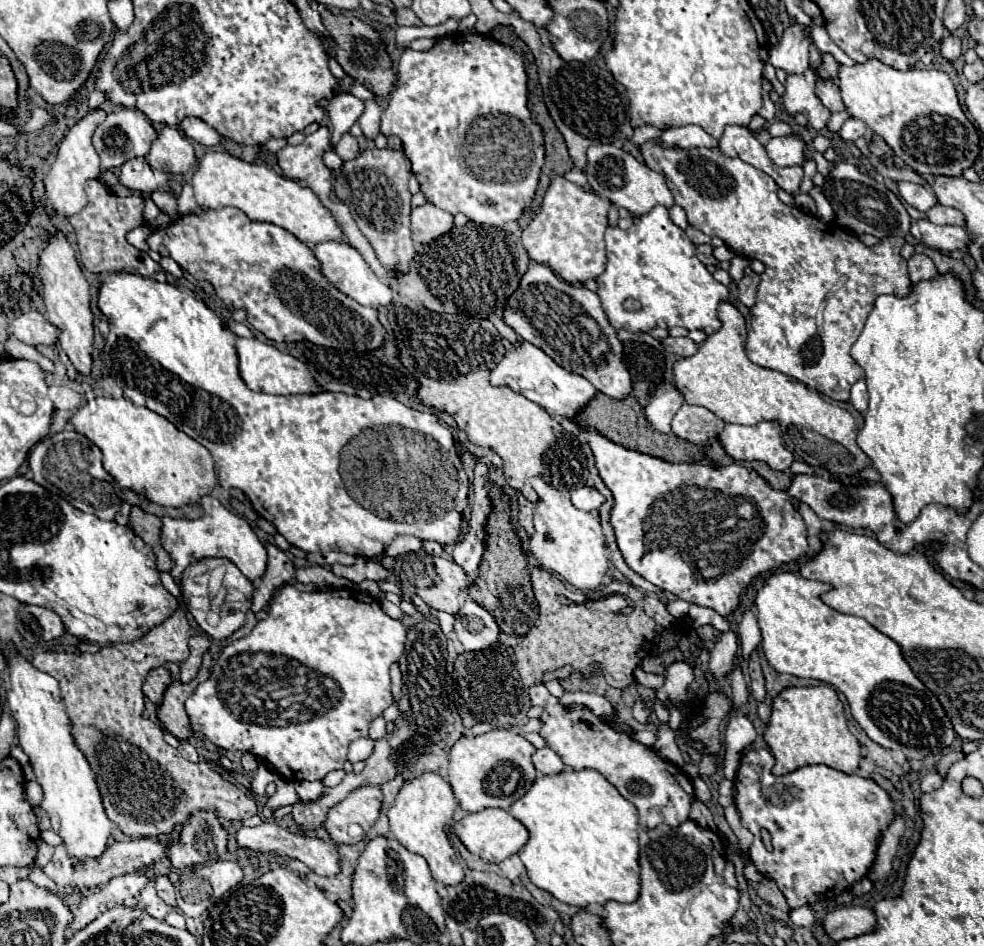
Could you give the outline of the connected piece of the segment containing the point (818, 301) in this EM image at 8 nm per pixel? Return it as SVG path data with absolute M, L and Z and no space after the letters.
M655 138L641 144L639 150L645 164L665 176L675 204L687 212L691 226L703 230L707 236L721 238L739 256L757 258L767 266L761 274L755 306L751 308L751 328L747 338L749 360L763 368L783 372L833 400L847 402L851 384L865 378L863 368L855 368L851 346L863 330L863 322L871 312L871 302L875 302L879 294L903 296L911 290L907 262L899 254L905 240L901 236L891 236L869 248L849 230L821 224L813 214L783 204L777 198L779 188L771 176L741 158L725 156L719 148L667 148Z

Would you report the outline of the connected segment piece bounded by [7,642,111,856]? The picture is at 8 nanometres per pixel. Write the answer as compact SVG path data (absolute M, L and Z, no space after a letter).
M9 642L9 674L11 688L7 694L9 710L17 720L17 738L29 756L37 782L43 786L43 810L51 818L51 828L65 840L71 856L99 856L107 848L111 820L105 814L95 772L87 756L77 748L71 734L71 720L59 694L59 682L47 672L37 670Z

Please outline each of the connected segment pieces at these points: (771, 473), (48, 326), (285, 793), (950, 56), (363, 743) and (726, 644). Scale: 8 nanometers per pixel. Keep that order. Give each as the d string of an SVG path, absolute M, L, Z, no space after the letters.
M742 462L743 466L751 466L753 470L759 470L759 474L763 474L763 478L767 478L767 482L771 482L771 486L775 486L775 490L787 490L791 486L791 480L793 476L789 472L777 472L777 470L771 470L765 462Z
M39 312L21 314L11 322L9 332L21 342L27 342L31 346L39 346L39 344L53 346L59 338L59 328L53 326L49 320L45 320L45 316Z
M277 778L275 780L277 784L277 792L267 800L267 806L269 808L281 808L281 806L291 806L299 800L297 792L295 792L295 786L289 782L289 780L283 780L283 778Z
M953 34L945 36L943 42L941 42L941 54L943 54L943 58L947 58L949 62L953 62L953 60L961 54L961 40L955 38Z
M359 738L349 746L349 762L359 762L359 760L367 760L373 752L373 740L371 738Z
M733 630L723 632L723 634L719 636L719 640L715 642L715 648L711 650L709 670L711 670L717 678L723 678L723 676L733 668L733 660L735 660L737 650L739 650L737 634L735 634Z

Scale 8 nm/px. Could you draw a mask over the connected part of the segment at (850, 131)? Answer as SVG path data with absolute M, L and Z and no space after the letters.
M849 118L849 120L845 120L845 124L843 124L843 128L839 130L839 136L843 138L843 140L851 140L851 142L855 142L857 138L861 138L863 134L867 134L867 124L863 122L863 120L859 120L859 118Z

